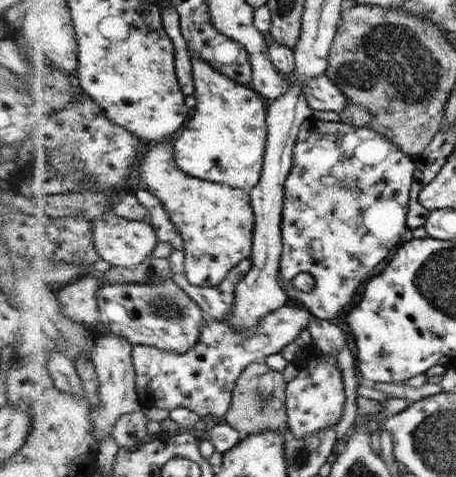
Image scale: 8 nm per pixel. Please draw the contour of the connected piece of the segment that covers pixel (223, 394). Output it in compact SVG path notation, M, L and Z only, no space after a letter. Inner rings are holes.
M291 301L281 309L270 313L256 328L238 330L235 326L208 318L202 325L202 336L199 345L191 349L191 353L177 354L163 351L151 345L139 345L133 352L134 363L138 369L138 392L142 398L142 406L146 409L159 407L163 409L187 408L204 415L215 415L218 420L224 420L234 403L235 388L238 387L239 378L251 364L265 361L271 355L282 353L287 345L293 344L298 335L305 329L313 316L307 308L297 306Z

